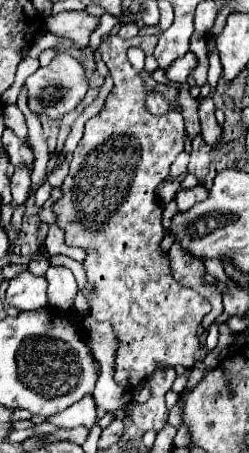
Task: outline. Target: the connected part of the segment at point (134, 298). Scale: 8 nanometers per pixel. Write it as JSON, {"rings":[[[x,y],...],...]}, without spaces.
{"rings":[[[162,34],[149,37],[133,37],[128,40],[111,35],[101,41],[101,57],[109,67],[113,77],[113,89],[101,109],[101,113],[87,121],[85,135],[77,149],[73,151],[73,161],[69,167],[69,175],[63,183],[63,197],[53,205],[57,213],[57,225],[65,231],[65,243],[73,247],[81,247],[87,251],[87,259],[83,269],[87,273],[87,285],[95,285],[95,293],[85,291],[91,317],[97,321],[109,321],[121,341],[117,351],[117,369],[115,381],[117,385],[137,391],[145,377],[149,377],[157,363],[169,367],[193,367],[195,361],[203,361],[209,349],[201,345],[197,339],[197,329],[201,319],[211,311],[211,305],[193,289],[185,289],[171,275],[169,253],[161,249],[163,225],[161,225],[161,205],[155,201],[155,189],[165,181],[171,163],[185,149],[183,141],[183,117],[179,109],[155,117],[145,109],[145,81],[135,73],[131,63],[125,57],[125,49],[140,47],[146,56],[152,55]]]}

